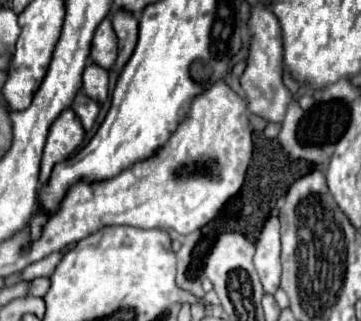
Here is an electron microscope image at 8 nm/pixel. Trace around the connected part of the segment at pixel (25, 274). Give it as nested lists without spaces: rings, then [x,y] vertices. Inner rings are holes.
[[[51,253],[47,257],[43,257],[41,261],[35,261],[31,265],[27,265],[21,271],[21,279],[19,281],[33,281],[35,277],[49,277],[55,271],[55,265],[59,263],[61,253]]]

